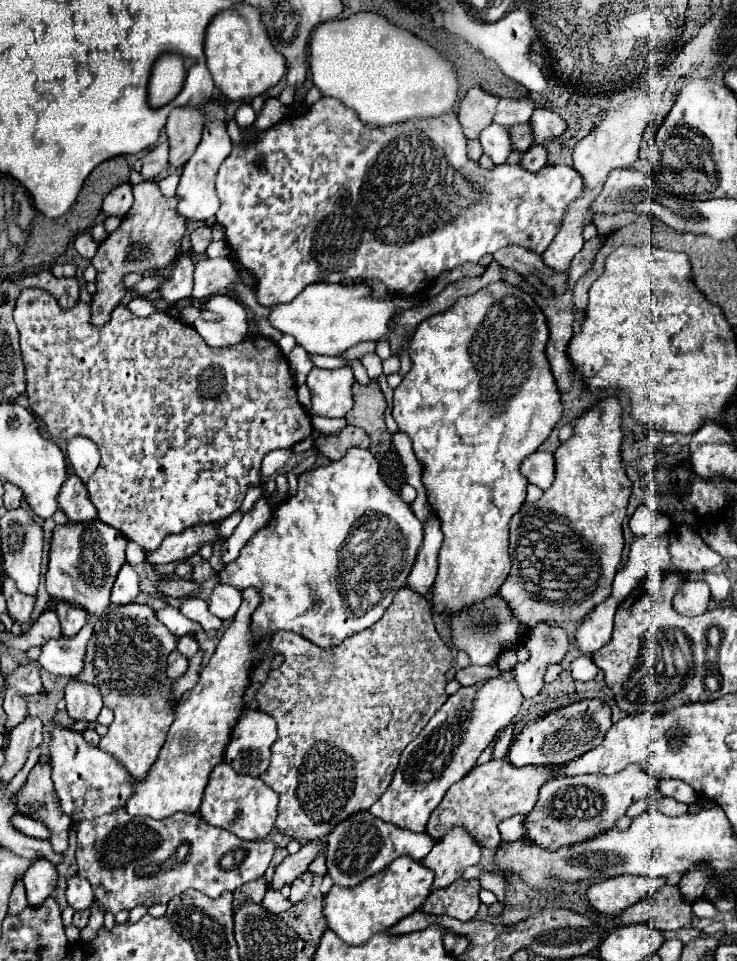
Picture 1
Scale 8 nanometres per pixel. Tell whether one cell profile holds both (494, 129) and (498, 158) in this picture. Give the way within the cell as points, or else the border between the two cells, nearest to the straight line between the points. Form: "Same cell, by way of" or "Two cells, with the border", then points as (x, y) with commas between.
Same cell, by way of (498, 144)

